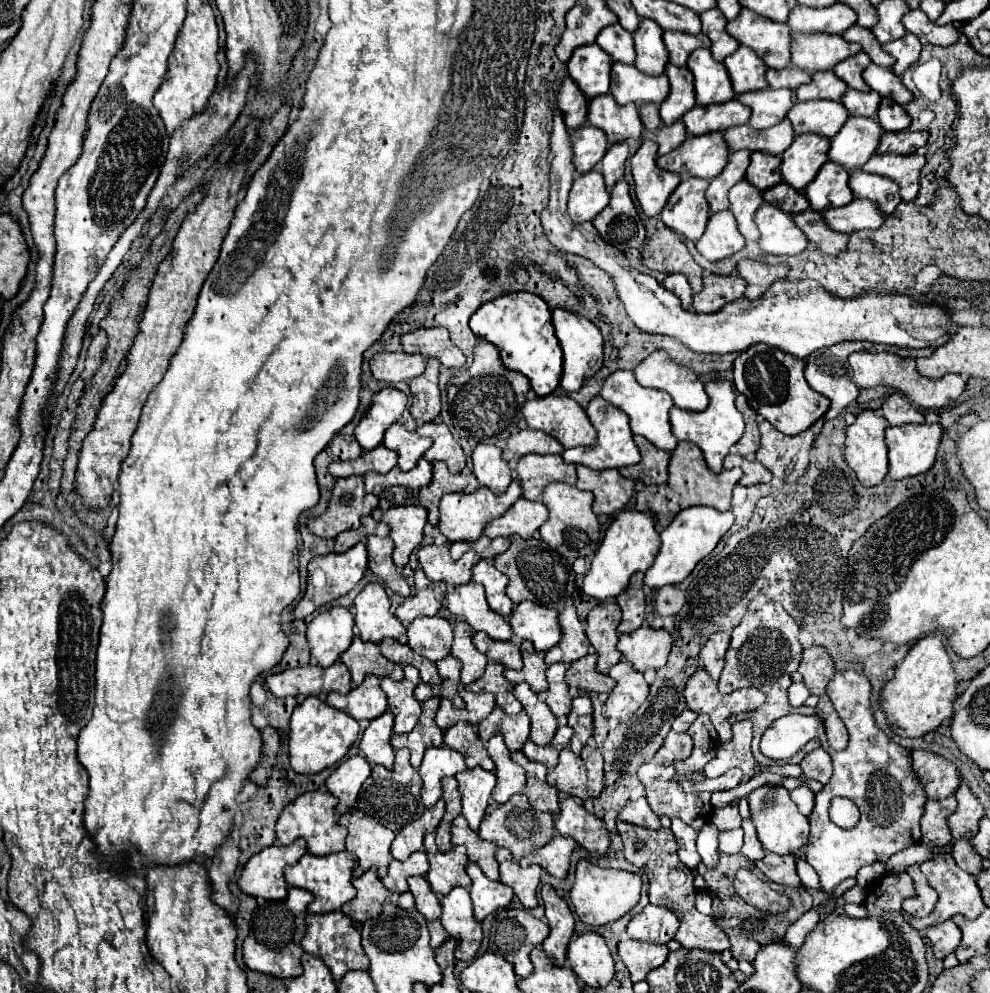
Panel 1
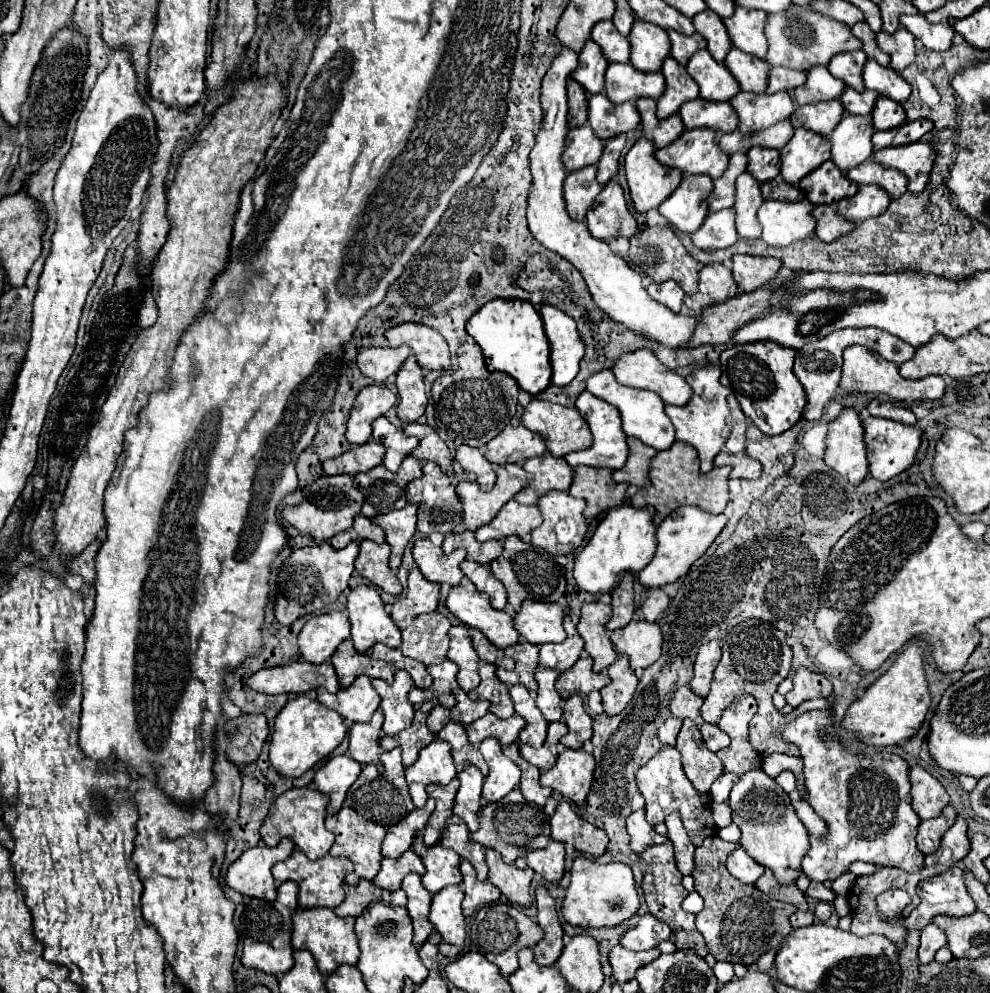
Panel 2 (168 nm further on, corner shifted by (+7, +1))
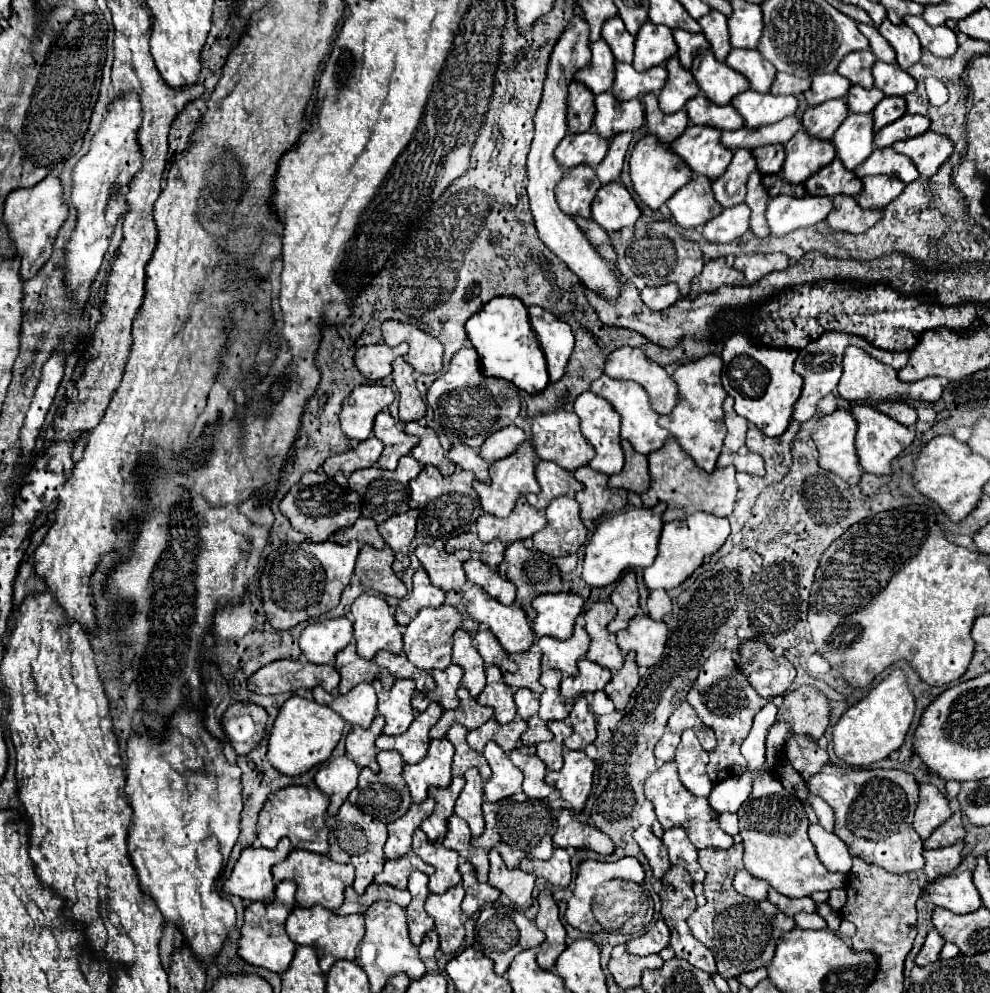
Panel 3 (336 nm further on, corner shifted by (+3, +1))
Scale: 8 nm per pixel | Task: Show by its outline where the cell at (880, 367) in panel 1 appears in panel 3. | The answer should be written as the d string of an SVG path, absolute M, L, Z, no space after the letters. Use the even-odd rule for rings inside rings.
M848 346L844 352L844 374L838 384L838 394L850 402L870 402L870 400L918 400L918 402L936 402L942 396L940 378L930 376L916 382L900 382L894 368L872 358L858 346Z

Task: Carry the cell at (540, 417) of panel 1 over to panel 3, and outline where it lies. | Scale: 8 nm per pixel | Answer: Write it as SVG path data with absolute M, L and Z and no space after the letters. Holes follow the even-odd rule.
M566 410L534 416L532 418L532 444L534 444L538 458L552 460L570 472L574 472L580 466L586 466L590 462L590 458L594 458L592 444L580 432L578 416L574 416L574 412L566 412Z

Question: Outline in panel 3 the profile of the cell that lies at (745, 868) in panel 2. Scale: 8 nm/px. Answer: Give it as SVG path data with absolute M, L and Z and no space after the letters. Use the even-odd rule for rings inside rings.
M742 868L734 876L734 888L736 888L736 892L740 892L748 898L764 900L770 884L766 884L766 880L758 880L756 876L750 876L750 872L746 872L746 868Z

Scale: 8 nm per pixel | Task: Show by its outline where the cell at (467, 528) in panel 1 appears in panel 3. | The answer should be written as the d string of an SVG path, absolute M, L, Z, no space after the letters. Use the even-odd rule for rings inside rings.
M524 442L512 456L494 462L490 466L490 472L492 472L492 484L482 484L482 482L474 480L474 490L478 492L480 504L482 504L486 514L504 518L512 512L512 508L514 508L514 504L520 496L526 496L530 492L534 492L534 494L540 492L540 486L534 478L534 448L532 448L532 442Z

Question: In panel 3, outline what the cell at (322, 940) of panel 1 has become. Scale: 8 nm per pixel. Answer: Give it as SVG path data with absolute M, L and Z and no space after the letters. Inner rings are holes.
M312 906L312 908L294 908L294 912L286 920L286 932L294 944L312 946L318 954L318 962L322 972L328 972L338 960L354 960L356 946L364 938L364 918L360 914L338 916L328 908Z

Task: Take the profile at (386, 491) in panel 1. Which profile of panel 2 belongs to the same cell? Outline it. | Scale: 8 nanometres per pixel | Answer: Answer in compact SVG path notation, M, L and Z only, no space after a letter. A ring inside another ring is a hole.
M406 456L398 472L388 472L382 464L370 472L354 476L354 488L364 494L362 514L374 518L382 512L406 506L406 484L422 476L422 464L414 456Z

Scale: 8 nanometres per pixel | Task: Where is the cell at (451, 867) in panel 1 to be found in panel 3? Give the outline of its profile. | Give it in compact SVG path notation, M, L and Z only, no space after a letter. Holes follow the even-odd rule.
M422 830L414 832L412 852L436 868L436 872L430 876L430 884L428 884L432 894L446 892L448 888L460 884L458 852L444 848L440 842L430 842Z

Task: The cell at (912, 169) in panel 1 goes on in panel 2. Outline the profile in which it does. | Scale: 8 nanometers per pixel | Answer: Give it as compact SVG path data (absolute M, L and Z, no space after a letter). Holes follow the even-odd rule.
M918 140L908 146L882 148L882 150L874 152L872 158L882 166L896 168L896 170L904 172L910 178L908 190L918 194L924 190L924 186L928 182L936 152L928 140Z

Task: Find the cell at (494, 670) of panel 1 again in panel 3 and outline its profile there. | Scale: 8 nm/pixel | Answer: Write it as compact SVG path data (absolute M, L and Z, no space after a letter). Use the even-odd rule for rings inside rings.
M488 666L486 668L486 688L482 694L476 698L478 704L494 708L494 718L500 724L508 724L516 716L516 706L514 706L514 696L510 686L502 680L502 670L498 666Z

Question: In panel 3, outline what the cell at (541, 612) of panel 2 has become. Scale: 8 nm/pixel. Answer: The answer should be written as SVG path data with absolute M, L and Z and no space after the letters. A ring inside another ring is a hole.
M542 594L532 602L536 618L532 630L536 638L552 636L566 640L572 636L574 620L582 612L584 600L576 594Z

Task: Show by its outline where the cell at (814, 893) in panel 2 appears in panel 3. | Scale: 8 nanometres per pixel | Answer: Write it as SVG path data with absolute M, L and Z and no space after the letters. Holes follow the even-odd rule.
M832 890L830 898L828 898L828 906L838 912L844 904L846 904L846 892L844 890Z

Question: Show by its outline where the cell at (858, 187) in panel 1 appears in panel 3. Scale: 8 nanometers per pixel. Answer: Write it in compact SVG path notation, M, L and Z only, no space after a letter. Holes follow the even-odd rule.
M876 148L870 158L866 162L862 162L854 174L858 178L866 178L866 176L896 176L900 182L910 184L918 178L918 170L916 166L902 154L894 152L894 148Z

